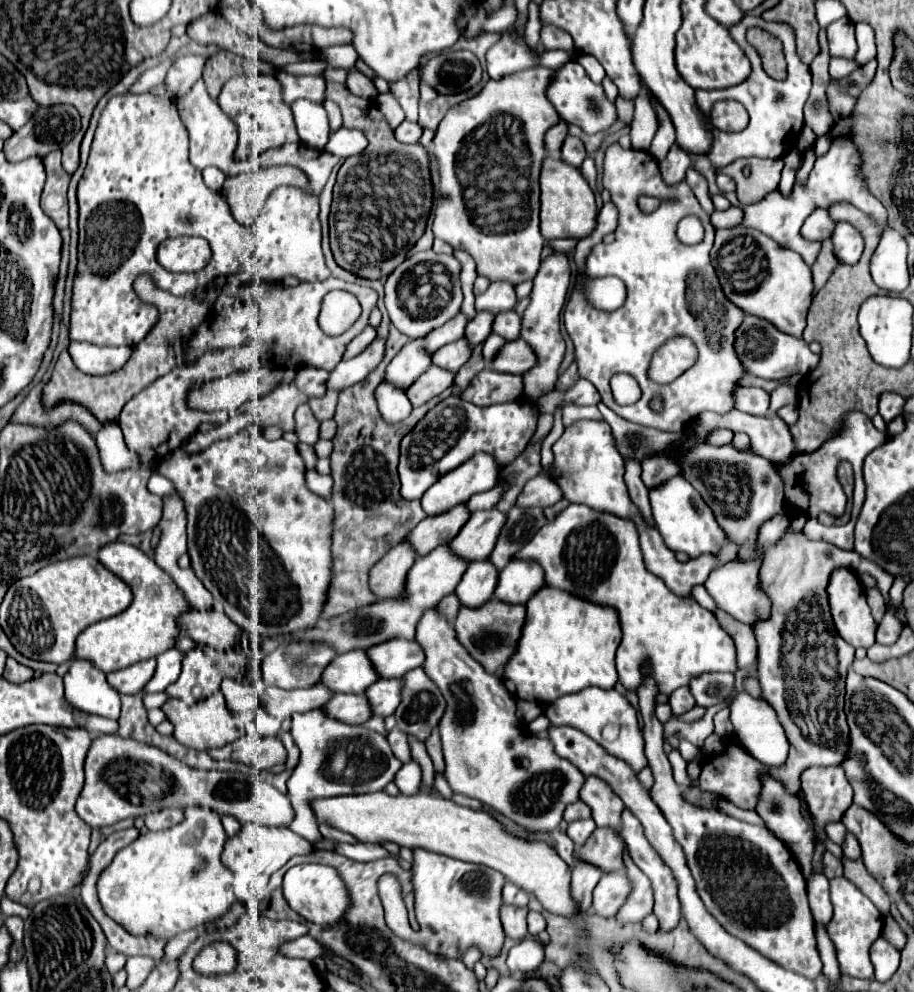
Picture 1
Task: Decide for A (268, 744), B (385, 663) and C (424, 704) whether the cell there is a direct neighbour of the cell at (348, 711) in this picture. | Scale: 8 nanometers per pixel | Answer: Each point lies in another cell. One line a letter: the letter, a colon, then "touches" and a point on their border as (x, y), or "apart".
A: apart
B: apart
C: apart

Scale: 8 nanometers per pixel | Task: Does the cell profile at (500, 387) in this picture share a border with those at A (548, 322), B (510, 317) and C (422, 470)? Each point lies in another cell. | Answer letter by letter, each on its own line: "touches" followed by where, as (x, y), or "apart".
A: touches (522, 385)
B: apart
C: touches (486, 406)

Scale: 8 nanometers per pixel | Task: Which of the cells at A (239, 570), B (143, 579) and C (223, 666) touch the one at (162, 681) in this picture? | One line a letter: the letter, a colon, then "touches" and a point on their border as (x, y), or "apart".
A: apart
B: touches (164, 652)
C: touches (178, 676)

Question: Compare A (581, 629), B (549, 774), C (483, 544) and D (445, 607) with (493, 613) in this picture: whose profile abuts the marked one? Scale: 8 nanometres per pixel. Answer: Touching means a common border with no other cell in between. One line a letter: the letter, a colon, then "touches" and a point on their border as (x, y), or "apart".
A: touches (518, 639)
B: touches (470, 654)
C: apart
D: touches (456, 614)

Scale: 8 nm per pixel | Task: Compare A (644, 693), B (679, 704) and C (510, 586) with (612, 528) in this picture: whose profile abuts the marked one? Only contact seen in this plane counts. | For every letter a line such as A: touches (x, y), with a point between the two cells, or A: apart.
A: touches (653, 682)
B: touches (676, 689)
C: touches (534, 561)

